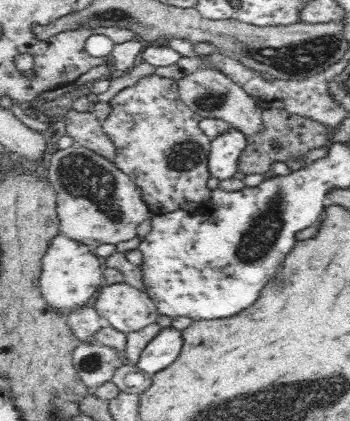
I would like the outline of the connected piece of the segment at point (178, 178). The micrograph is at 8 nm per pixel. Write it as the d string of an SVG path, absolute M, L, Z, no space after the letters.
M155 73L143 76L135 85L124 88L111 100L111 113L101 121L105 136L115 145L114 163L130 175L140 188L142 200L154 215L180 210L183 202L202 204L211 197L207 180L212 177L208 167L211 139L199 128L199 116L181 99L176 79L163 78Z

